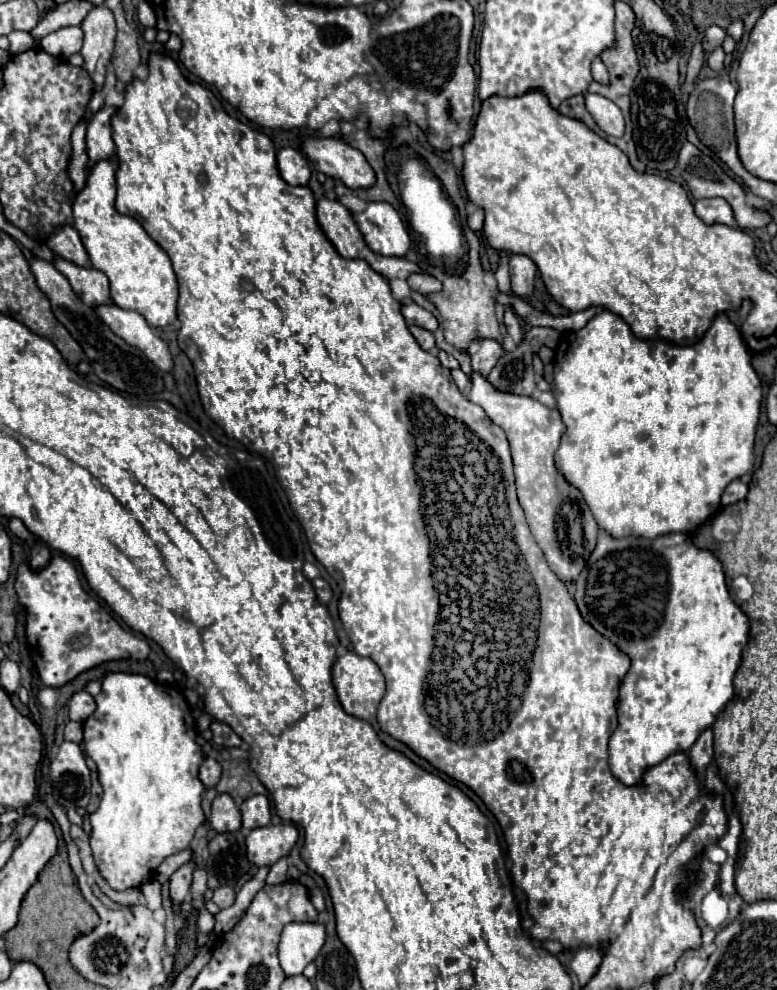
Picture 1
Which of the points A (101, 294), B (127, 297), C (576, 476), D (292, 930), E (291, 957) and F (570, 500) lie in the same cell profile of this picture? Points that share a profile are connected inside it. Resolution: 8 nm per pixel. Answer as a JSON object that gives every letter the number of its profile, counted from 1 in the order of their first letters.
{"A":1,"B":2,"C":3,"D":4,"E":4,"F":5}

